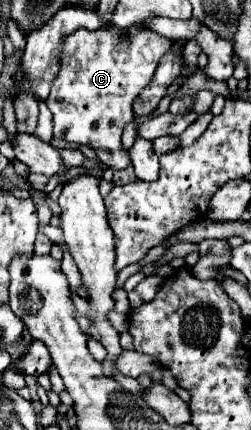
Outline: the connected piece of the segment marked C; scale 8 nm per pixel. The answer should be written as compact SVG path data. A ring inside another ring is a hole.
M109 26L95 32L79 28L69 34L63 42L59 72L47 96L55 138L93 146L99 160L109 168L127 168L131 160L121 146L123 128L135 120L133 102L153 80L157 62L169 48L169 40L145 28L139 28L139 32L111 32Z

